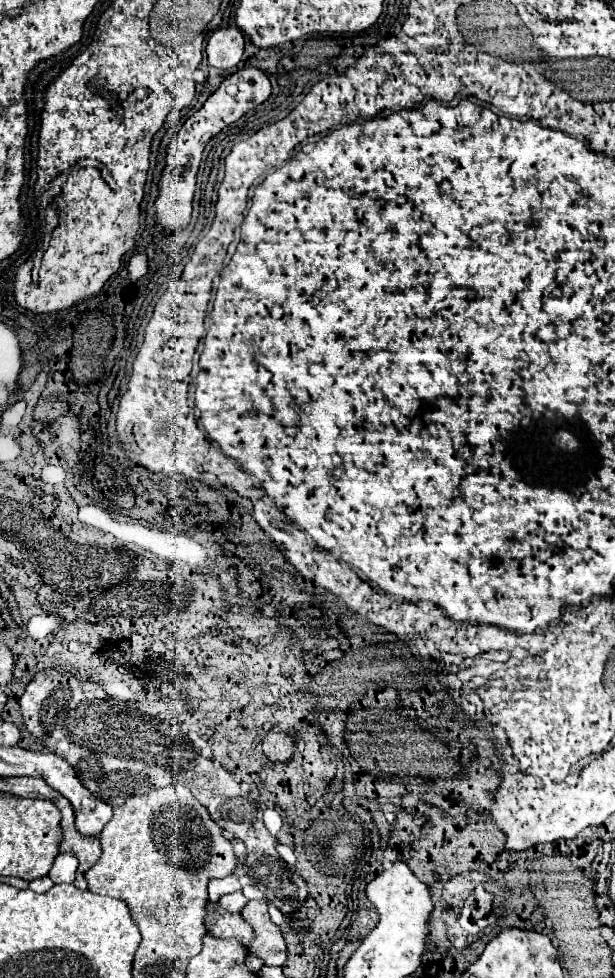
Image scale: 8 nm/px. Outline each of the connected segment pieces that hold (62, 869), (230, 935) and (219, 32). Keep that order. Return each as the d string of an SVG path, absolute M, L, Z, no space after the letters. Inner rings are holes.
M60 853L56 857L48 876L54 884L70 884L75 880L78 866L79 861L72 853Z
M206 901L206 913L208 911L216 911L218 913L216 917L208 917L208 915L204 917L208 933L214 935L214 937L220 937L220 939L236 939L250 953L250 941L254 939L254 931L244 921L242 915L240 913L230 913L230 911L222 909L214 901Z
M238 27L216 29L206 45L206 55L210 67L232 69L240 63L244 53L244 35Z

